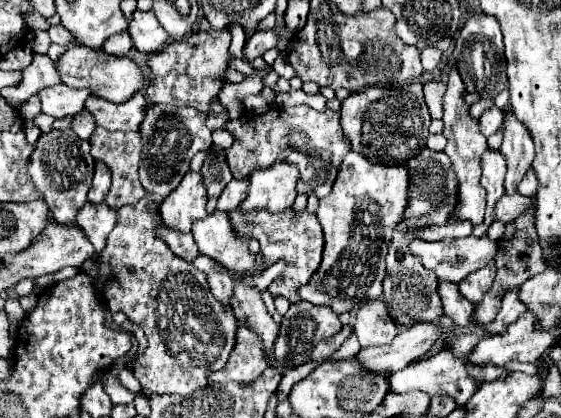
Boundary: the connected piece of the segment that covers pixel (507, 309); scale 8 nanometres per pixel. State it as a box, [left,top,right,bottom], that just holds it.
[483,290,527,334]

